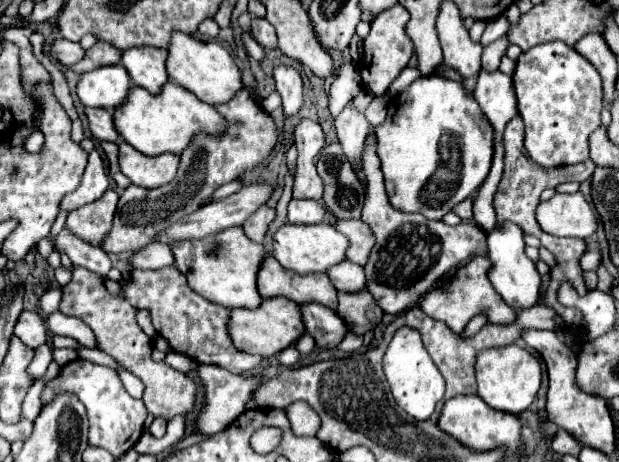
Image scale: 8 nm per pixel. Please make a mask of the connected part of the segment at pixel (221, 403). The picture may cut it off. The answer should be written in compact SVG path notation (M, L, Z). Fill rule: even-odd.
M198 366L198 374L206 388L206 404L198 416L198 432L208 436L226 430L244 412L244 404L252 400L252 390L256 390L264 382L264 376L260 372L250 376L236 376L220 366Z

